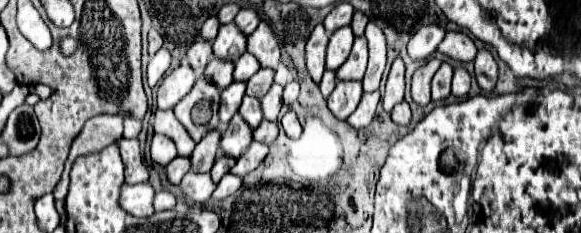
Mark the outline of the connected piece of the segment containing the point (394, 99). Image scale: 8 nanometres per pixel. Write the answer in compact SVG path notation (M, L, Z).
M398 57L392 63L388 81L386 81L386 89L384 89L384 97L382 97L382 107L384 111L392 111L392 107L396 103L404 101L404 61Z

